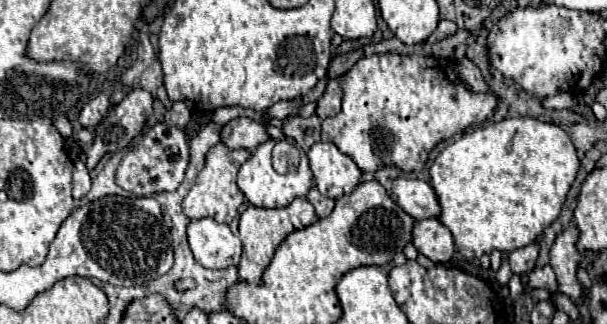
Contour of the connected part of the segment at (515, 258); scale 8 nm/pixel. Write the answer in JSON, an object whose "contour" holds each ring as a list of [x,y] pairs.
{"contour":[[[538,243],[512,251],[508,259],[510,259],[510,267],[512,267],[514,275],[524,275],[524,273],[532,271],[536,267],[536,259],[538,259]]]}

